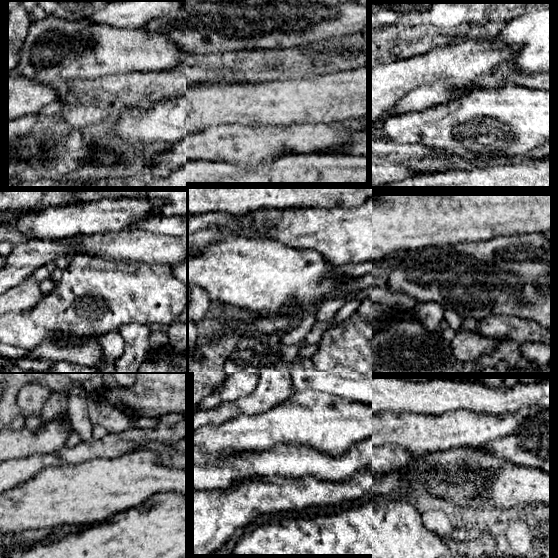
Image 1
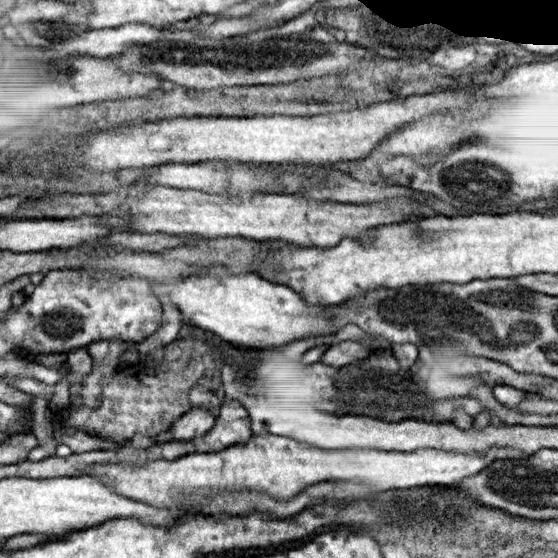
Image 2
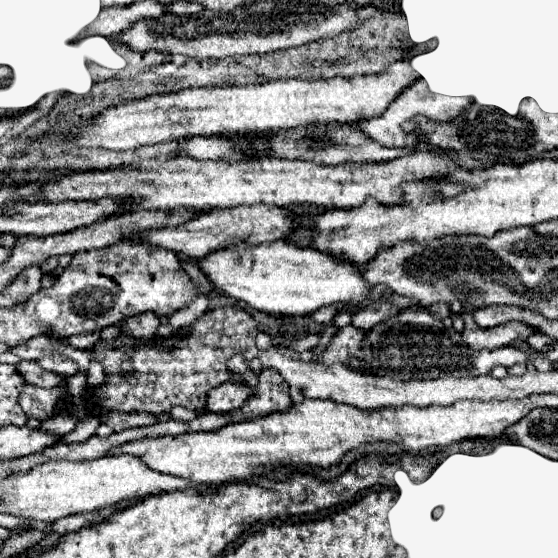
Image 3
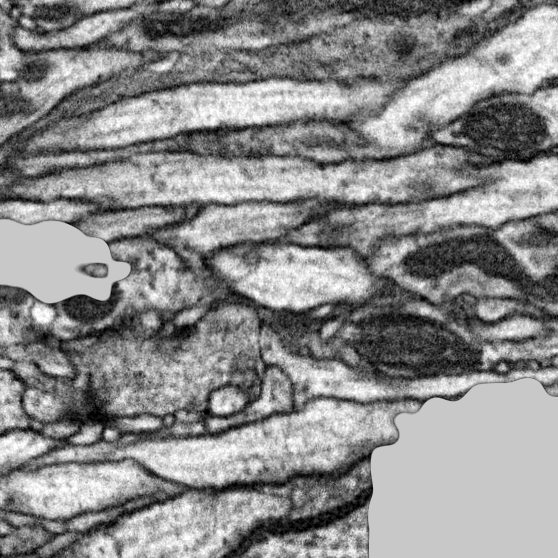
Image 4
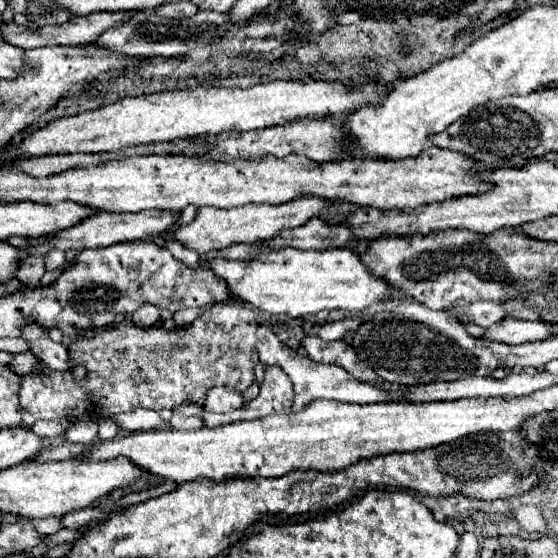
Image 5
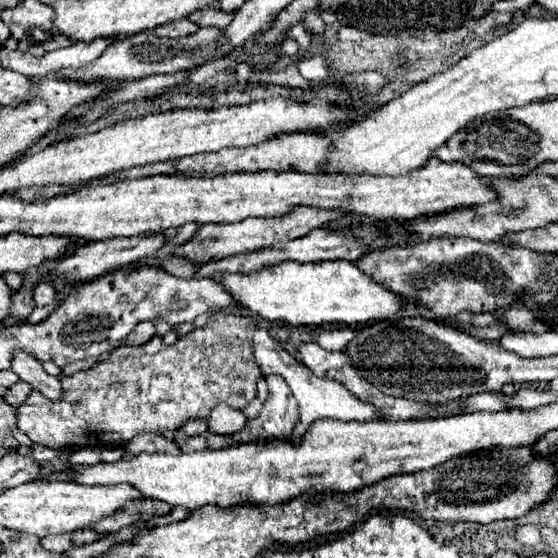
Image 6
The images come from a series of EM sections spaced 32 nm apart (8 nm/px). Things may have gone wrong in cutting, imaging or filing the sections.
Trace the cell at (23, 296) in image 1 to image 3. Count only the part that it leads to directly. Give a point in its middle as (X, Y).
(30, 281)

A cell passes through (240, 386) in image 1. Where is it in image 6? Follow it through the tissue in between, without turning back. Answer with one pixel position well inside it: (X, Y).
(223, 419)

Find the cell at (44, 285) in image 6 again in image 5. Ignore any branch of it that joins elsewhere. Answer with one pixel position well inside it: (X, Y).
(55, 260)

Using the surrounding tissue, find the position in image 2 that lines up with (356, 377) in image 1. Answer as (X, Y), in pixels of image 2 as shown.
(313, 424)

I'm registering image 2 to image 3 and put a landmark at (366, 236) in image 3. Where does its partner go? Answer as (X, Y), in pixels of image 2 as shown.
(340, 276)

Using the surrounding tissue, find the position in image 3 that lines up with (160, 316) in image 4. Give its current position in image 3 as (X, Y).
(158, 315)

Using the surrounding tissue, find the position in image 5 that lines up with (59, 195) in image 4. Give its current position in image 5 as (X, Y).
(66, 197)

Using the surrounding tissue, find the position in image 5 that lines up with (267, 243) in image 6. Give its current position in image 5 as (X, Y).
(269, 230)

